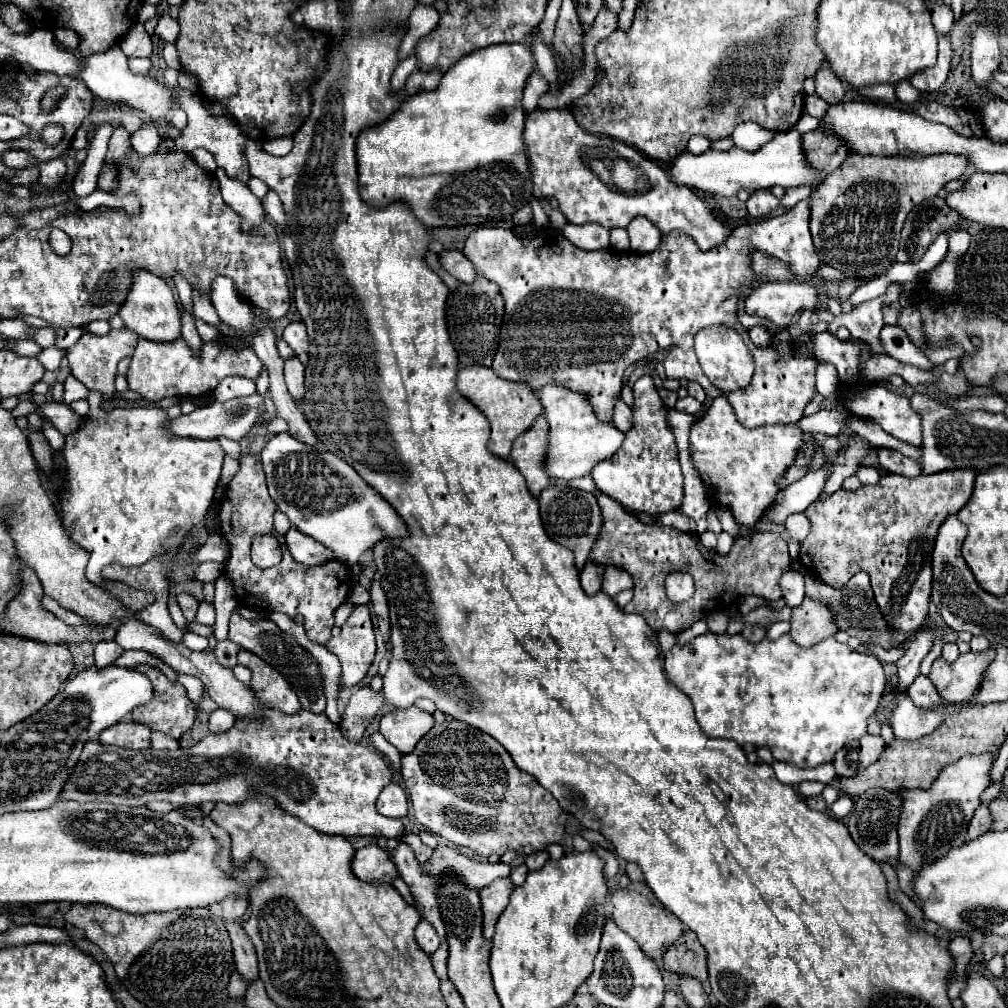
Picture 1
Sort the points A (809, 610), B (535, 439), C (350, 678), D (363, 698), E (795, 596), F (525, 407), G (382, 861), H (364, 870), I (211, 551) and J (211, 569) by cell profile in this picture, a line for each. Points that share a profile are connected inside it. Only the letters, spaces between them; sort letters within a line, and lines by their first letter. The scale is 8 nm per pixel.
A
B
C
D
E
F
G H
I
J

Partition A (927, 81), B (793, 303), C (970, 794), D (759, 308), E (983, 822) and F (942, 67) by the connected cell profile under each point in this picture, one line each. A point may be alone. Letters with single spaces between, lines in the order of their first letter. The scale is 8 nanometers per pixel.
A F
B D
C
E

